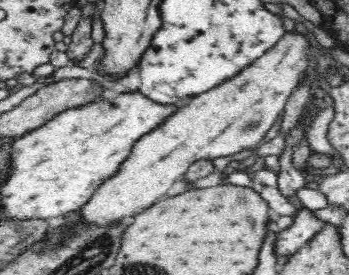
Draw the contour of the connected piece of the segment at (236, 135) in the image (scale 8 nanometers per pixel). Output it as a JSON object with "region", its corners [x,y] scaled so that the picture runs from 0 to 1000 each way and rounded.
{"region":[[[814,127],[791,164],[685,269],[544,356],[473,429],[450,469],[410,487],[381,531],[370,571],[347,596],[344,618],[307,647],[241,749],[226,753],[221,775],[229,793],[218,818],[138,825],[115,880],[152,909],[155,898],[181,895],[186,865],[206,862],[221,825],[318,822],[335,807],[364,815],[370,800],[358,793],[375,793],[456,735],[467,705],[479,705],[479,691],[533,633],[542,600],[564,582],[668,567],[696,545],[716,545],[725,567],[736,564],[742,527],[811,411],[822,356],[880,247],[885,153],[874,131]]]}

